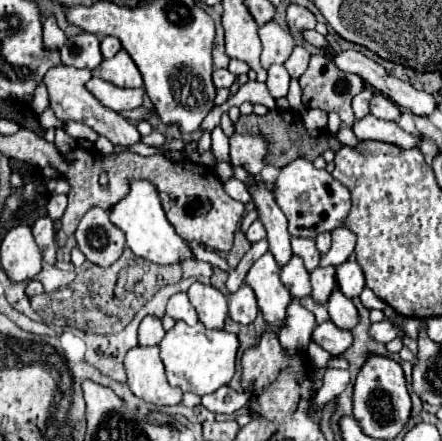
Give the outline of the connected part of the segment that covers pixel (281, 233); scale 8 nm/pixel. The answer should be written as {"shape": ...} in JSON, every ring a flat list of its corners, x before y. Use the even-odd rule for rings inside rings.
{"shape":[[255,180,251,186,247,186,251,198,253,198,253,206,259,214,259,220,263,222,265,230,267,230,267,242,269,242,269,252,275,256,277,264,283,266,287,264,287,260,293,256,291,252,291,236,287,232,287,218,283,214,283,210,277,206,271,188,261,182]]}

